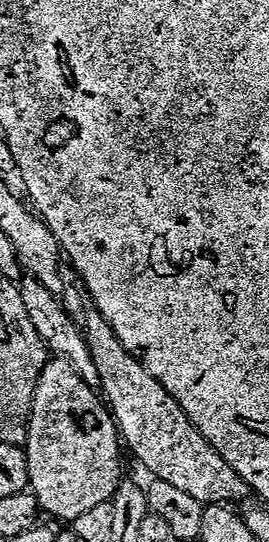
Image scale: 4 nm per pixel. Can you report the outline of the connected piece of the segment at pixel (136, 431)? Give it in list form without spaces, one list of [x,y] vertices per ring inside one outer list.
[[[94,308],[87,309],[84,318],[81,318],[81,328],[95,364],[95,378],[98,379],[101,388],[100,393],[104,396],[106,407],[117,425],[118,433],[126,449],[139,460],[140,464],[150,473],[150,477],[171,482],[171,486],[178,490],[184,490],[186,494],[191,494],[202,506],[206,504],[219,504],[228,501],[228,496],[250,495],[251,489],[243,478],[229,463],[227,463],[217,451],[209,445],[207,438],[199,434],[199,430],[189,421],[187,414],[171,398],[169,391],[161,385],[155,377],[149,373],[142,361],[135,359],[130,352],[115,338],[111,326],[103,319]]]

